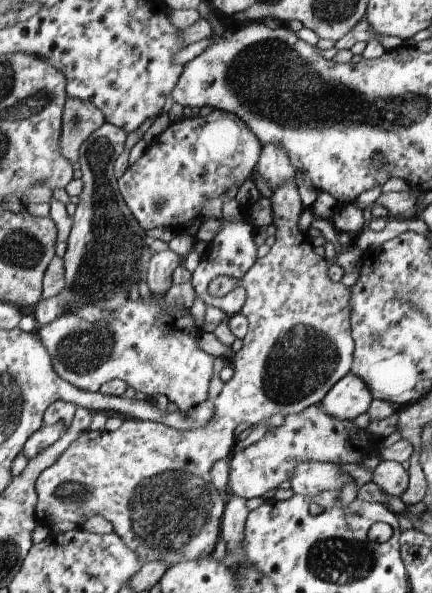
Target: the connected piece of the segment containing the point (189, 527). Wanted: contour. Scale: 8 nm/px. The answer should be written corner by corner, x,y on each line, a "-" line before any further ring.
294,182
285,183
277,190
273,191
269,203
271,205
273,221
272,224
276,227
276,234
270,241
270,251
262,258
258,258
254,265
249,269
244,278
241,279
241,285
247,291
247,298
241,313
246,316
249,323
248,333
244,336
242,348
233,355
230,362
233,365
234,373
223,384
220,393
216,399
216,413
214,419
211,420
208,426
197,429
180,431
173,427
168,427
166,424
151,422
150,420
132,420
123,419
122,425
113,432
107,430
92,431
86,430
80,437
77,437
65,450
60,457
54,462
54,465
47,467
38,476
36,483
37,490
37,505
35,515
38,523
48,526
49,528
56,525
58,521
72,521
77,526
83,523
86,519
93,515
102,515
111,521
113,524
113,532
122,539
137,556
141,565
150,562
163,562
168,568
178,565
180,562
186,560
206,559
206,556
213,555
214,551
218,551
218,543
222,543
222,522
225,517
226,506
230,498
217,490
211,477
212,467
214,463
226,457
230,457
237,443
237,437
234,435
236,427
240,423
250,423
250,426
256,426
258,423
266,421
275,413
281,413
284,416
288,414
299,414
306,408
320,403
326,394
345,377
346,374
352,371
355,362
355,339
352,334
351,327
351,289
344,286
341,282
335,282
330,277
330,269
328,263
314,253
312,245
308,243
306,235
298,229
298,217
302,213
302,201
298,195
298,189

